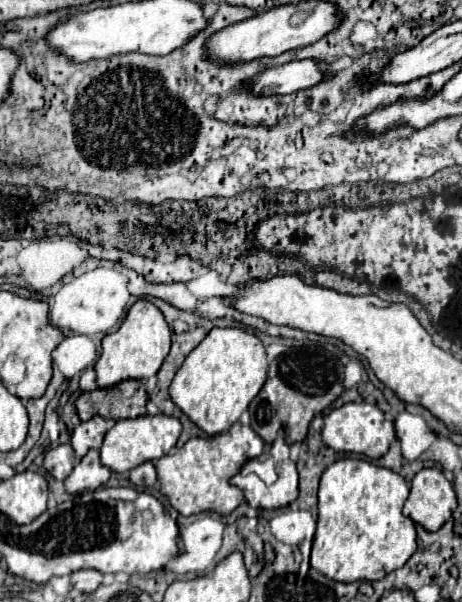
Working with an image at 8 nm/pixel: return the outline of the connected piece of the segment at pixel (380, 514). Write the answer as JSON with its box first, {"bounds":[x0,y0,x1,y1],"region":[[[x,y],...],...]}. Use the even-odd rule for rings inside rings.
{"bounds":[311,458,417,582],"region":[[[341,458],[331,466],[327,466],[319,482],[319,520],[313,538],[311,566],[323,576],[337,582],[355,582],[355,580],[373,582],[401,568],[417,550],[415,524],[401,512],[407,496],[409,496],[409,484],[389,468],[381,468],[367,460],[355,460],[355,458]]]}

